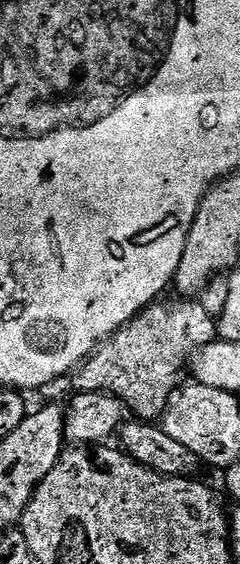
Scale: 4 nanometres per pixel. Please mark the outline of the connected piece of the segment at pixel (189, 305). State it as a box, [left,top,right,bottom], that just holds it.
[70,302,218,420]

